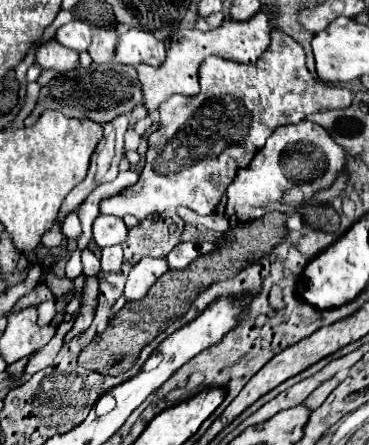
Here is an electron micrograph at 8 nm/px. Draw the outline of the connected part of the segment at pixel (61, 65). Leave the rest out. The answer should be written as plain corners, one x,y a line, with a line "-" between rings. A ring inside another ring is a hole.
56,39
44,41
36,51
36,63
44,69
56,69
60,73
76,69
80,65
78,51
60,45

